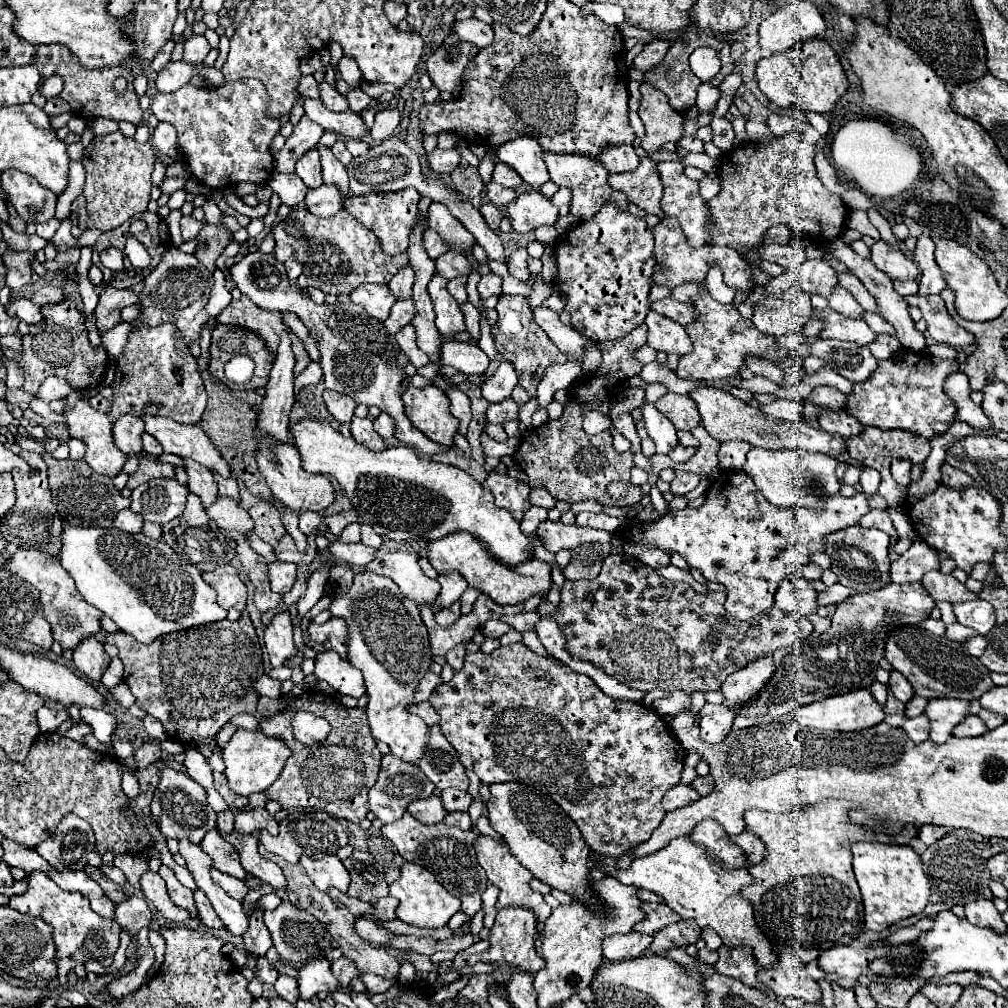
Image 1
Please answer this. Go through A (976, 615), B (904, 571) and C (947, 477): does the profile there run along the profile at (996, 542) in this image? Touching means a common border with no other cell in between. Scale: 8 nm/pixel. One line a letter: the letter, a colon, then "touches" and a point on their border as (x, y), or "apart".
A: apart
B: touches (928, 544)
C: touches (956, 490)

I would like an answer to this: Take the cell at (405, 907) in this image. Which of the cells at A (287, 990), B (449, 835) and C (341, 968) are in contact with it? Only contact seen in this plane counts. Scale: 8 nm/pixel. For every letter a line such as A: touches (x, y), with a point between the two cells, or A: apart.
A: apart
B: touches (437, 880)
C: apart

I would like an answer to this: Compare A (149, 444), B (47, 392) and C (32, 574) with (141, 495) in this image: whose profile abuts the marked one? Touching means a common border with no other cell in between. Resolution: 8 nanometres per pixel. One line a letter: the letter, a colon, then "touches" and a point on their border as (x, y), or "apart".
A: apart
B: apart
C: apart

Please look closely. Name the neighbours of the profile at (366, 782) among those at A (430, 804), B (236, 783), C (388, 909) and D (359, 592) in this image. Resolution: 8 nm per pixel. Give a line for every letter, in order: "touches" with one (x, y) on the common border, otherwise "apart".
A: apart
B: touches (288, 757)
C: apart
D: touches (369, 725)

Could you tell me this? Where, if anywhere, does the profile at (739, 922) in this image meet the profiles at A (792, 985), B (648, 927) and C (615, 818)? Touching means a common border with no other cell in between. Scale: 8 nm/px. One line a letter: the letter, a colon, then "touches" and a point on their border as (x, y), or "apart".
A: touches (770, 966)
B: touches (673, 910)
C: touches (606, 856)

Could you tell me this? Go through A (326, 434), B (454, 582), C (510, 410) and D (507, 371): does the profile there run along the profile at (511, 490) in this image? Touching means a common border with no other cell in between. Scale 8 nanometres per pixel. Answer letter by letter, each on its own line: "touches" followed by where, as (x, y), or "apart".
A: touches (499, 506)
B: apart
C: apart
D: apart

